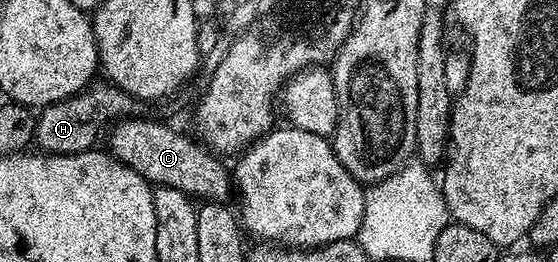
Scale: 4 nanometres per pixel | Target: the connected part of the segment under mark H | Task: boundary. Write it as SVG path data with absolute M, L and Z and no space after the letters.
M97 80L79 91L73 98L65 98L44 107L36 115L37 132L35 146L46 154L78 154L84 150L92 150L98 145L97 137L104 135L114 124L128 119L139 103L136 98L123 92L108 80Z

